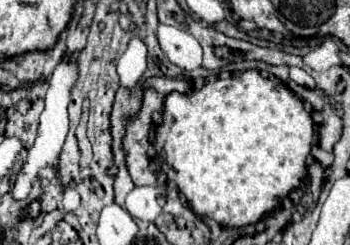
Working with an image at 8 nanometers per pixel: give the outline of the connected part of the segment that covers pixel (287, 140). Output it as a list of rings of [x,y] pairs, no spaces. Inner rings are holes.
[[[249,69],[249,71],[243,71],[239,77],[207,81],[201,89],[195,89],[195,91],[189,91],[189,93],[177,93],[177,91],[169,93],[165,97],[165,103],[163,103],[163,121],[155,129],[153,147],[157,149],[157,153],[161,153],[163,161],[169,167],[169,171],[167,171],[169,179],[177,183],[179,191],[185,195],[193,213],[197,213],[201,217],[215,219],[223,227],[243,227],[243,225],[257,223],[263,215],[277,209],[281,205],[281,199],[285,199],[295,187],[299,187],[301,181],[307,179],[307,159],[309,159],[309,153],[311,153],[313,135],[315,135],[313,133],[313,121],[311,121],[311,115],[303,109],[301,99],[293,91],[289,91],[283,83],[279,83],[277,79],[267,79],[257,69]]]

